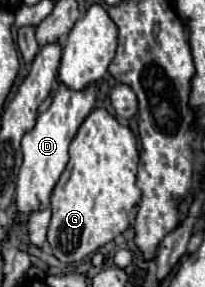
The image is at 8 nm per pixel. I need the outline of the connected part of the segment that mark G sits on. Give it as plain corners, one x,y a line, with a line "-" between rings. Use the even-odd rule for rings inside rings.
94,109
80,125
69,145
69,161
60,175
52,197
52,221
48,243
62,263
80,261
102,245
114,241
134,221
140,189
136,187
138,147
130,127
124,127
106,109

